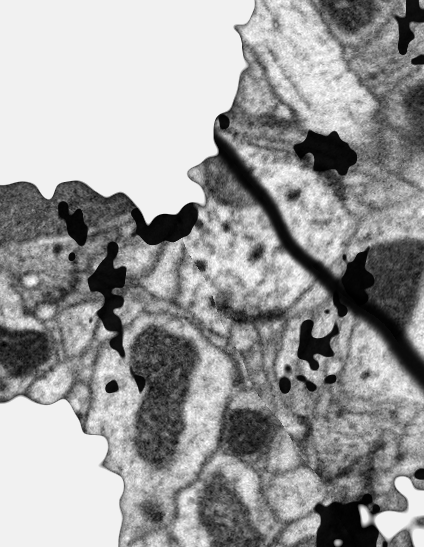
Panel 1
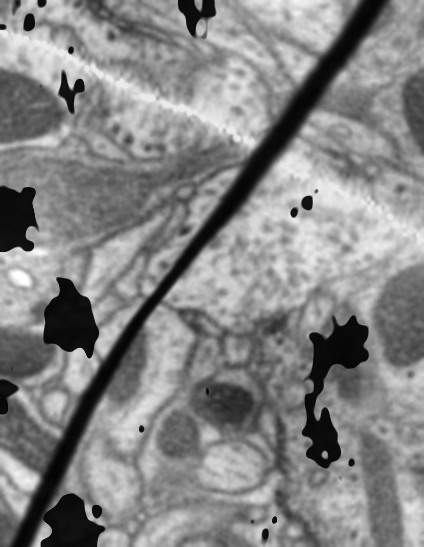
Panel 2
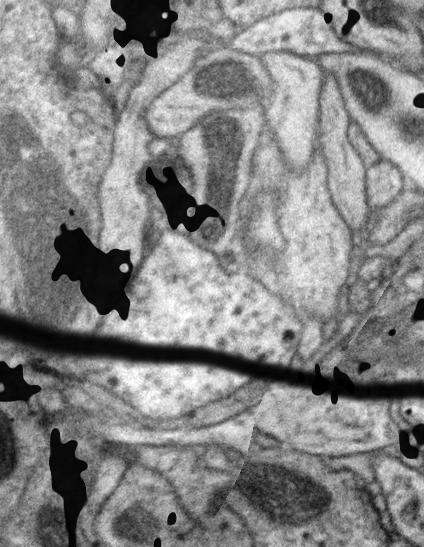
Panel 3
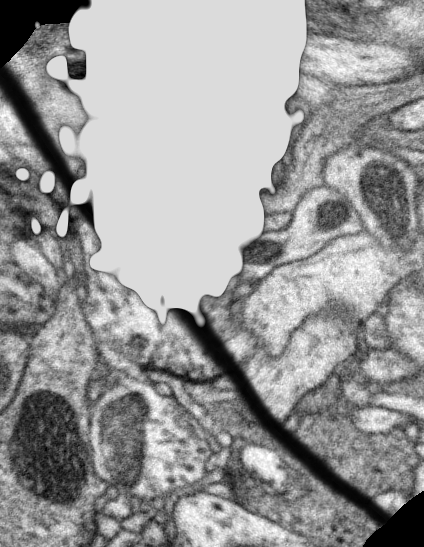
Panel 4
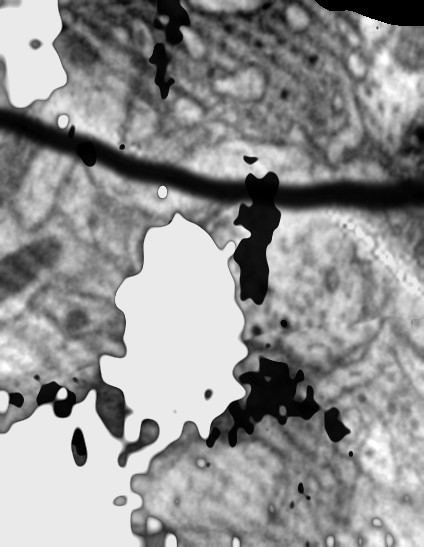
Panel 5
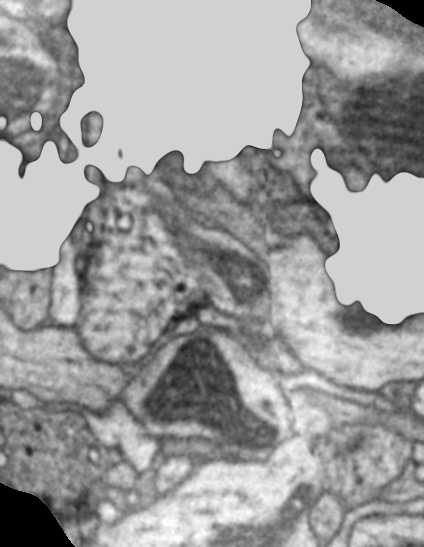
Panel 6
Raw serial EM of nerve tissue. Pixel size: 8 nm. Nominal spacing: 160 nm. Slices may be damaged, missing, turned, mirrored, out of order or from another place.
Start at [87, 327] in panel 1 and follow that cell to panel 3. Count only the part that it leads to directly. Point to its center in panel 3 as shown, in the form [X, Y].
[346, 183]

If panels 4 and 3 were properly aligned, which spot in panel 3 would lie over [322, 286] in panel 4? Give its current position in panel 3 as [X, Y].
[281, 208]

